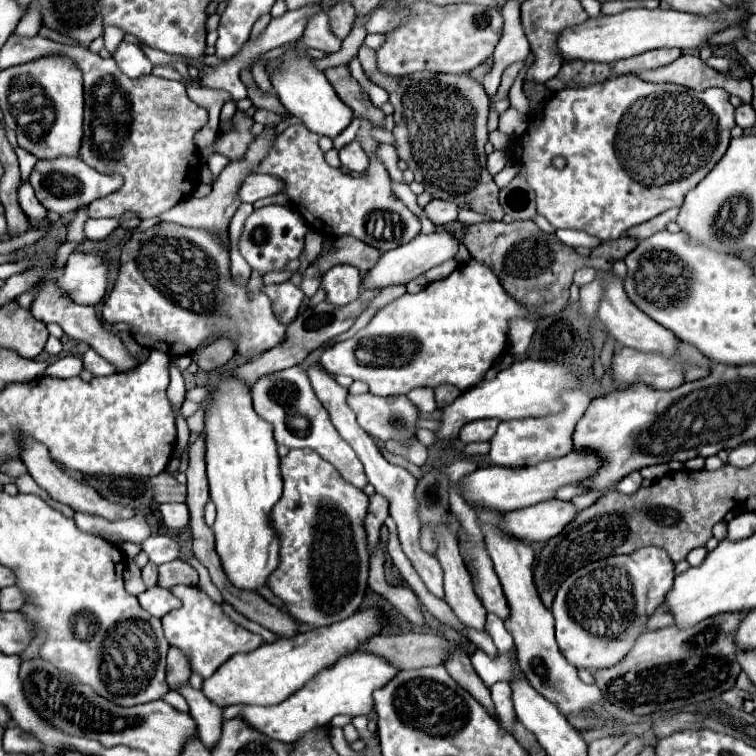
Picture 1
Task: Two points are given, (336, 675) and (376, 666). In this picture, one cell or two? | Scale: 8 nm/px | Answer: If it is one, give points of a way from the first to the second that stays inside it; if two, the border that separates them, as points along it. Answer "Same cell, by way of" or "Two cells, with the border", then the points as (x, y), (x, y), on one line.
Same cell, by way of (357, 670)

